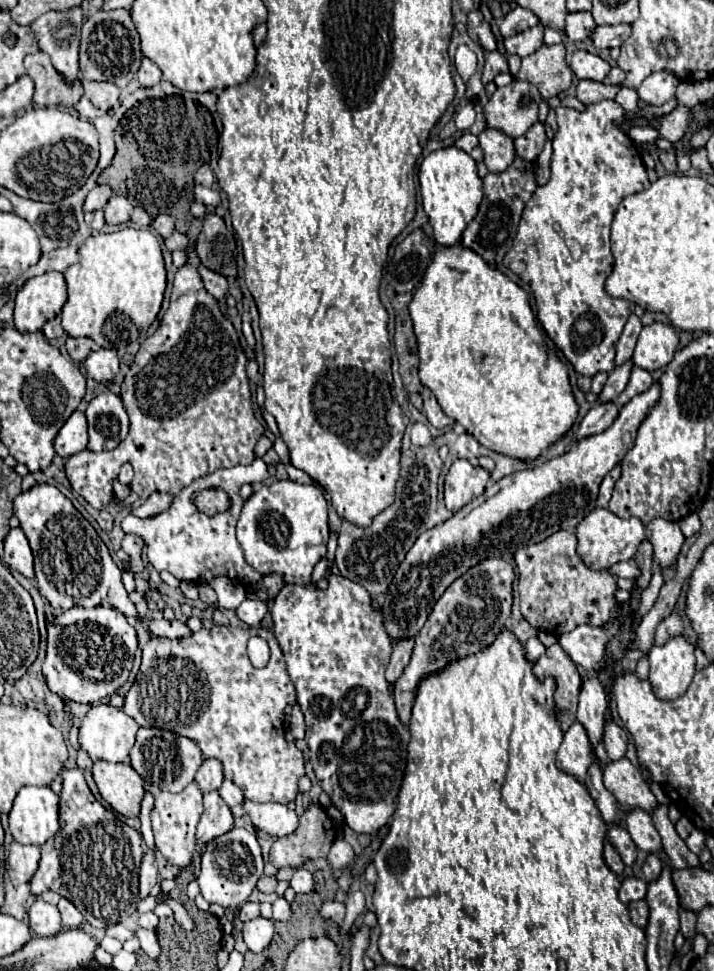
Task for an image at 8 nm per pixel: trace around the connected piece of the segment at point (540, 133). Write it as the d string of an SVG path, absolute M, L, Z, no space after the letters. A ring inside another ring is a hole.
M537 121L531 125L531 129L517 137L515 139L515 151L521 159L527 159L527 161L535 161L539 157L539 153L543 151L543 145L545 145L547 137L545 137L545 127Z

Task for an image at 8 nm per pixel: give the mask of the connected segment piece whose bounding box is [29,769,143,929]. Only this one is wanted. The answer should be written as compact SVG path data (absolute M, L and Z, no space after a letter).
M63 769L63 791L59 803L59 833L41 845L39 869L31 879L31 893L39 897L45 891L55 891L67 897L85 917L85 921L97 929L107 929L137 911L139 901L139 865L143 857L141 833L123 823L113 811L107 811L89 791L81 769Z

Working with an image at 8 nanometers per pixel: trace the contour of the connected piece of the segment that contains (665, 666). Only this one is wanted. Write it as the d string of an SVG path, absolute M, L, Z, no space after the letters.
M675 635L665 645L649 651L649 681L661 699L683 695L695 675L695 643L687 635Z

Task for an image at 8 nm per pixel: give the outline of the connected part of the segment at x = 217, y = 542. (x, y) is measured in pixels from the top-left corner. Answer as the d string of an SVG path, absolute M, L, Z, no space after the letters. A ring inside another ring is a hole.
M255 459L251 465L239 465L239 467L229 467L229 469L219 469L207 477L195 479L191 485L187 485L173 501L173 505L149 519L139 519L133 515L127 515L121 523L125 533L133 533L145 539L147 545L147 559L157 571L169 571L173 577L179 581L189 581L195 585L205 585L211 579L223 575L229 577L235 583L241 583L245 589L251 589L257 581L263 579L263 575L251 565L247 565L243 557L243 549L239 541L235 539L235 525L239 519L239 513L243 509L245 499L239 495L239 489L243 483L249 481L263 481L267 479L267 465L263 459ZM207 487L219 487L225 489L233 501L231 509L227 513L219 513L213 517L207 517L193 505L193 493L199 489Z

